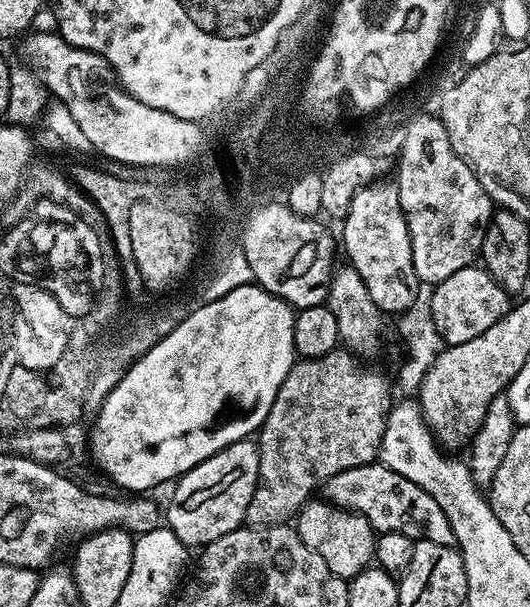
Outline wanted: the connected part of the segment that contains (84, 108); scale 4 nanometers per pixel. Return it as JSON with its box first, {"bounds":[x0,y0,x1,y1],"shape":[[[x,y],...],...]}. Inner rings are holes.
{"bounds":[23,31,203,167],"shape":[[[39,31],[31,35],[23,43],[23,55],[26,66],[30,68],[36,79],[48,92],[55,94],[58,102],[68,107],[85,136],[92,142],[95,153],[101,153],[115,163],[124,163],[127,167],[187,167],[203,151],[203,131],[193,119],[173,117],[173,113],[165,113],[165,109],[153,109],[153,105],[145,105],[145,101],[137,101],[118,82],[110,81],[113,72],[97,53],[86,51],[80,47],[69,45],[57,33],[51,35],[47,31]]]}

